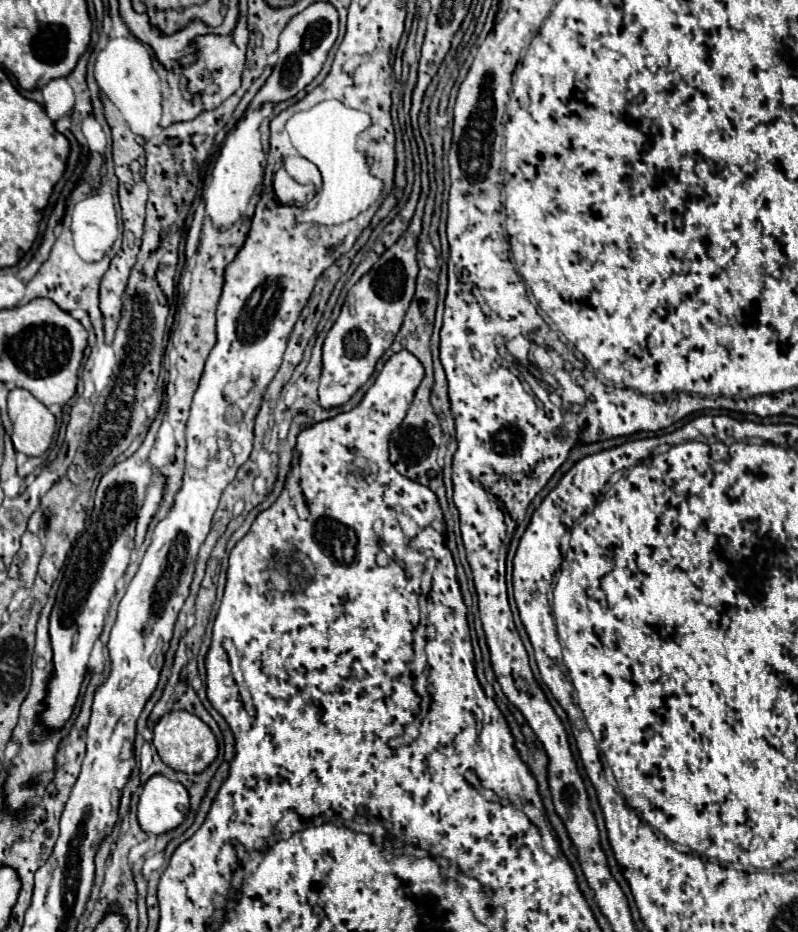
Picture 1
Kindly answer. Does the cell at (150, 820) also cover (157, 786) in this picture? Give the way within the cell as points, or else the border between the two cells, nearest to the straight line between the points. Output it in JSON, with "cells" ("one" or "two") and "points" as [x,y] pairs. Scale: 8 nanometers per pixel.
{"cells":"one","points":[[154,803]]}

